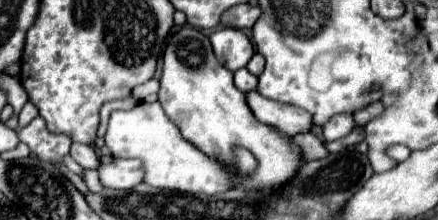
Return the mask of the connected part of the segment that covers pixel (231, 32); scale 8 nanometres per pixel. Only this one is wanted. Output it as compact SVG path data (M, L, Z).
M222 27L210 35L210 43L216 59L232 73L246 67L246 63L254 55L250 39L240 29Z

